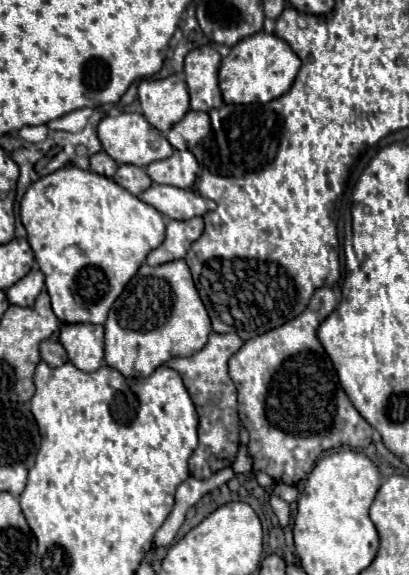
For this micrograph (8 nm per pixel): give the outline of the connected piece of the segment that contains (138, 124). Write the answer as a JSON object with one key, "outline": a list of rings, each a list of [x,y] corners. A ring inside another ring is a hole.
{"outline":[[[118,113],[114,117],[106,115],[100,125],[98,125],[98,139],[104,147],[104,151],[118,163],[130,163],[130,165],[138,165],[138,167],[146,167],[152,161],[160,161],[166,159],[174,153],[172,145],[168,143],[168,139],[164,137],[164,145],[154,143],[152,139],[156,139],[158,133],[154,131],[154,127],[144,119],[144,115],[138,113]]]}

